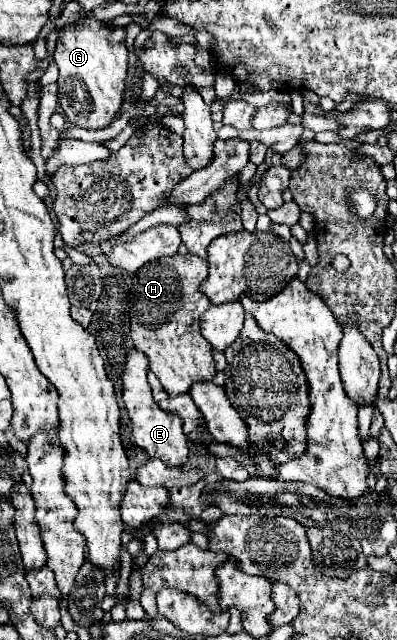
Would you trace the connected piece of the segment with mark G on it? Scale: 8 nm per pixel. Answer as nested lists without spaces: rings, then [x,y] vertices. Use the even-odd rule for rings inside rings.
[[[80,17],[60,29],[54,49],[54,63],[60,69],[60,109],[68,123],[84,129],[102,129],[112,123],[126,89],[128,49],[124,45],[124,37],[124,27],[112,27],[94,17]]]

